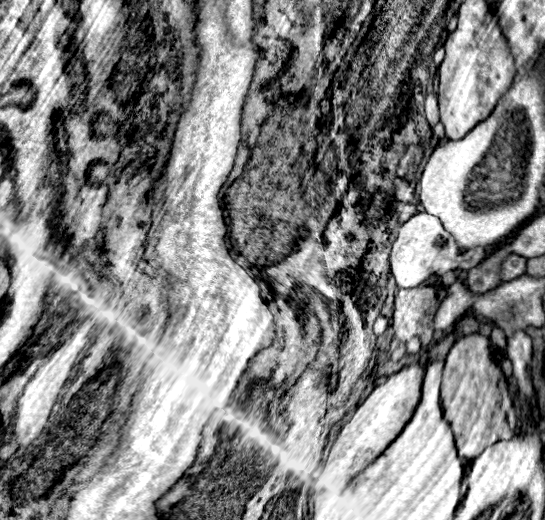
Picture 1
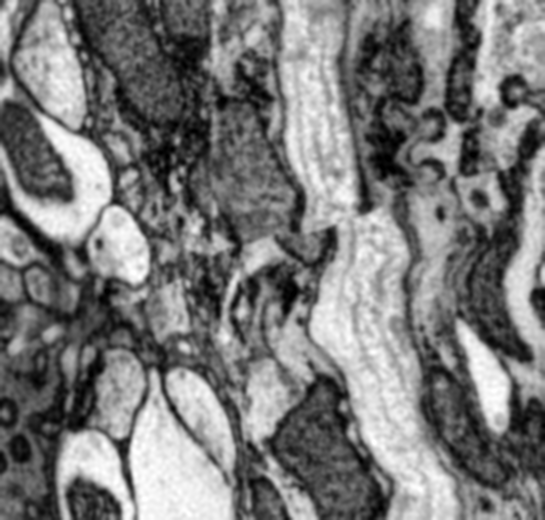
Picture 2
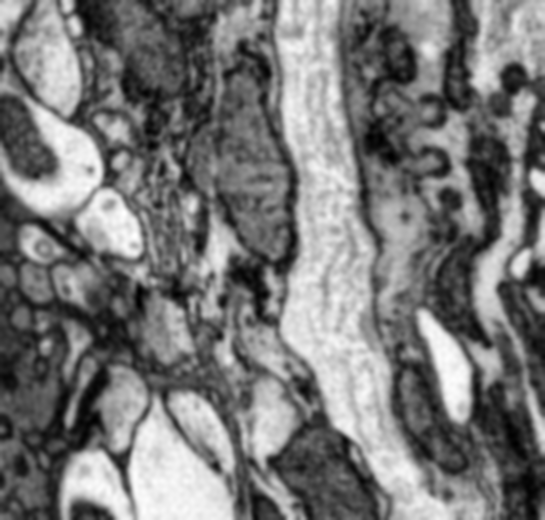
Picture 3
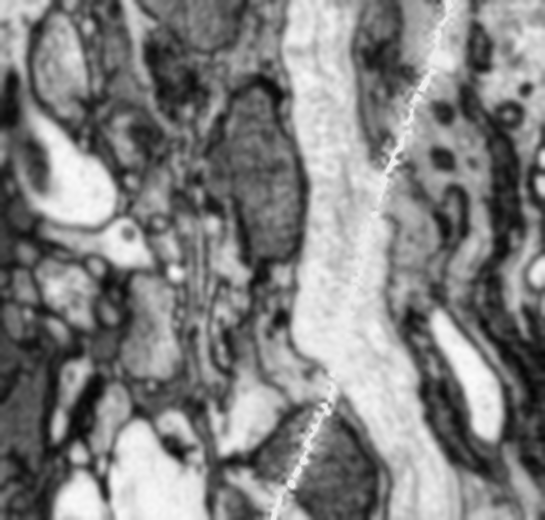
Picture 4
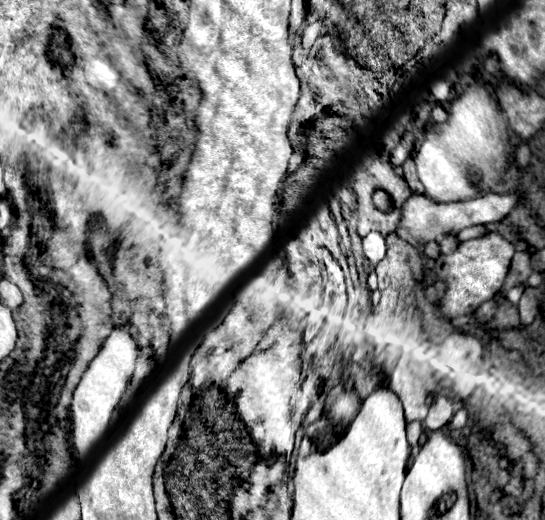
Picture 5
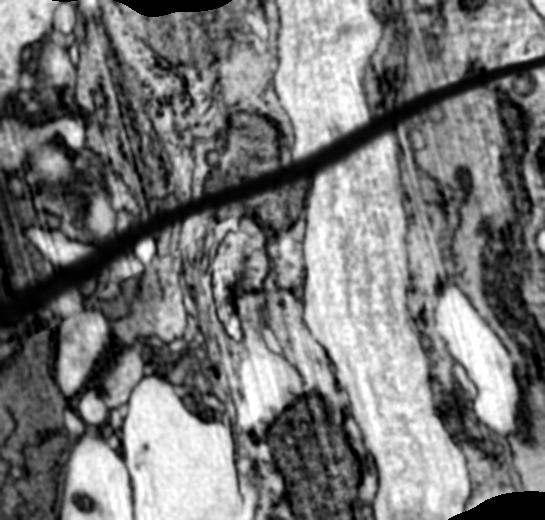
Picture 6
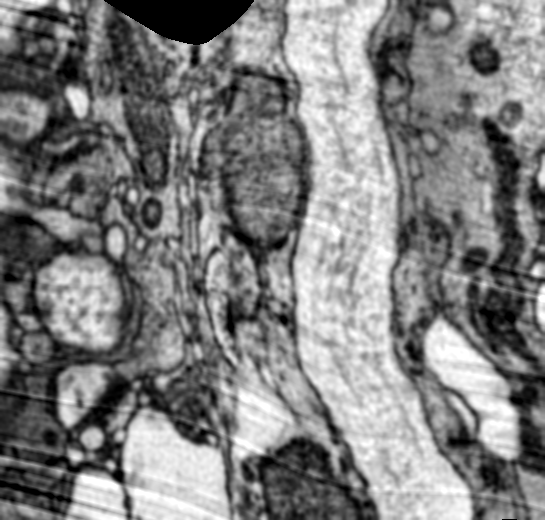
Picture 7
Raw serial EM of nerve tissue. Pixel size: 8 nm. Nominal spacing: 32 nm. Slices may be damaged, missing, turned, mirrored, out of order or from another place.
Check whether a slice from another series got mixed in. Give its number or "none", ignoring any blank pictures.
none

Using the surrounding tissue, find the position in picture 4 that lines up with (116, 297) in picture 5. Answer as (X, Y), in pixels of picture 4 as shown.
(439, 271)

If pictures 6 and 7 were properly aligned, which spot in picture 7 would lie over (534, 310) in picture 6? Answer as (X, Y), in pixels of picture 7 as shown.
(524, 336)

